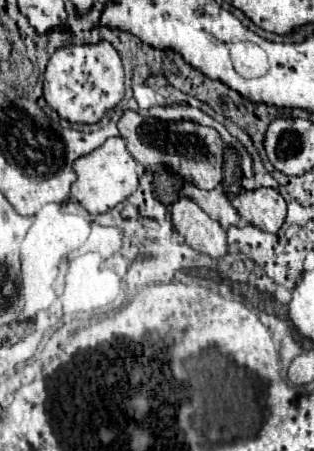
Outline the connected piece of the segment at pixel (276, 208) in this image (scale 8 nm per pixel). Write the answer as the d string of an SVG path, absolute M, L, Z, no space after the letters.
M255 189L243 191L233 199L233 207L253 227L269 233L277 233L285 221L287 205L285 199L275 189Z

